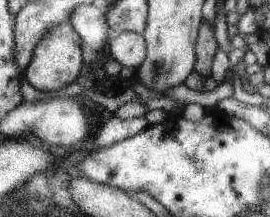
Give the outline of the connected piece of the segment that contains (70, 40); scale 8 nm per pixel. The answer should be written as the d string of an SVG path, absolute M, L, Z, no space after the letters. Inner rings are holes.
M69 20L52 28L40 40L32 62L24 71L24 78L32 87L44 92L59 91L64 86L67 87L69 84L76 83L78 76L80 76L80 70L84 66L81 43L82 40L73 31Z

